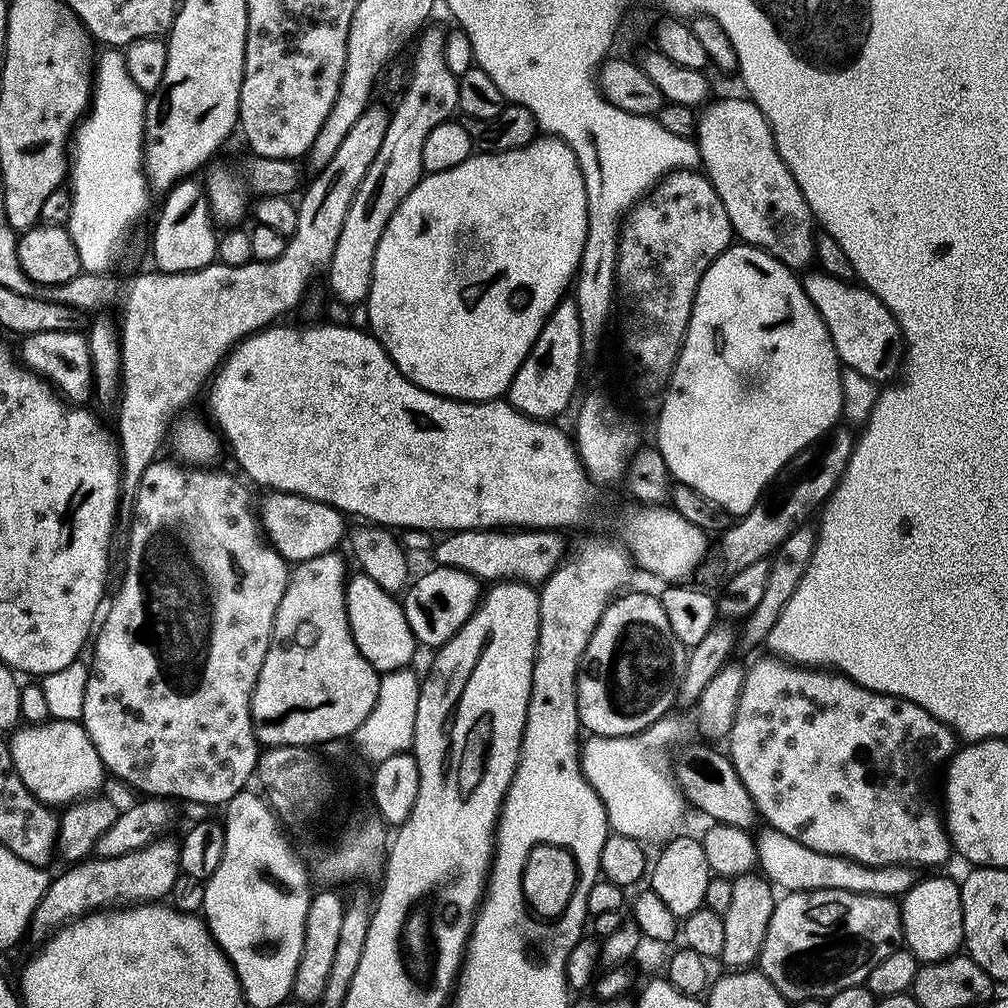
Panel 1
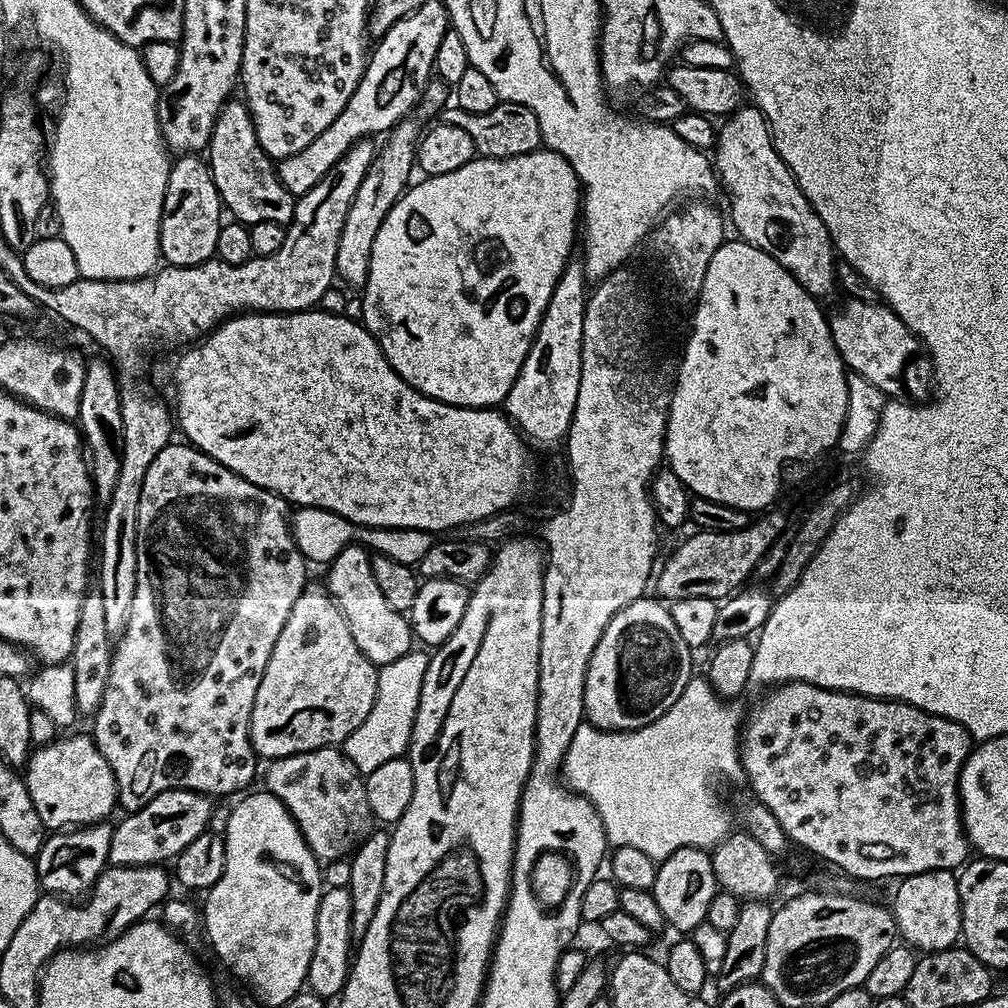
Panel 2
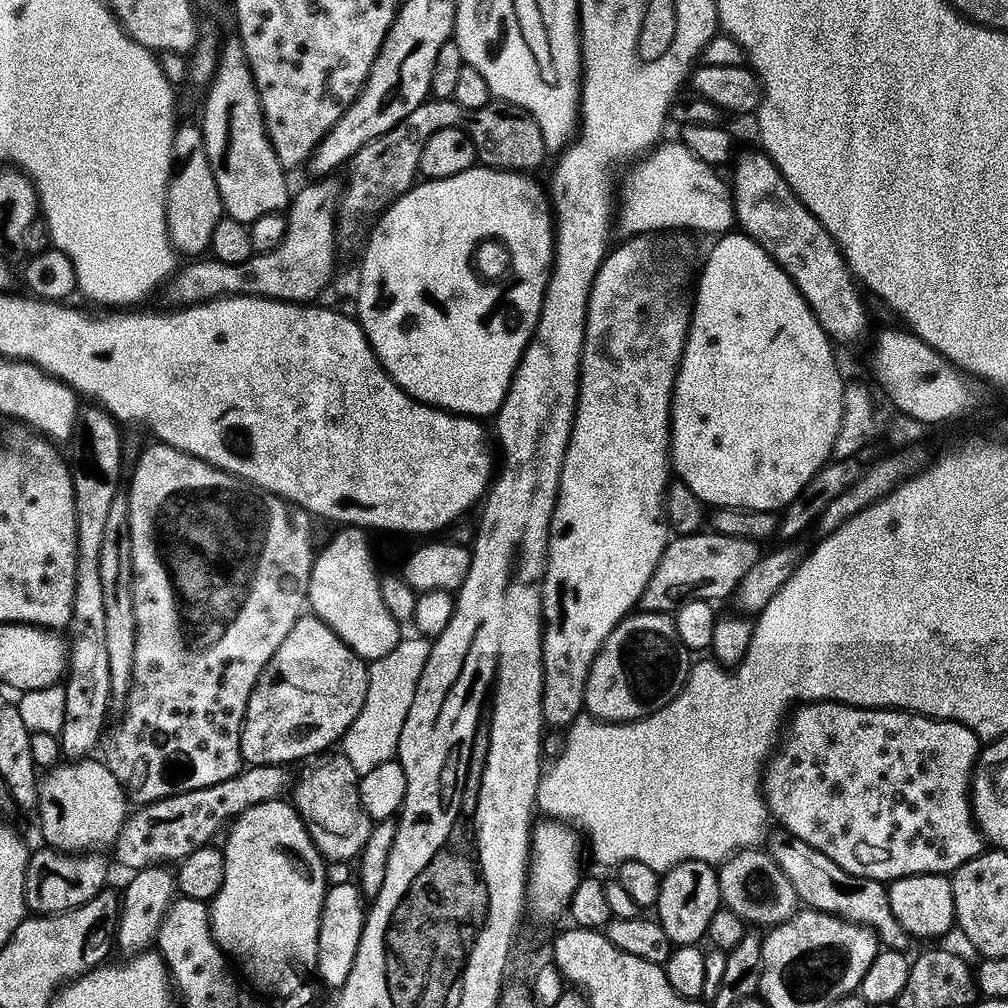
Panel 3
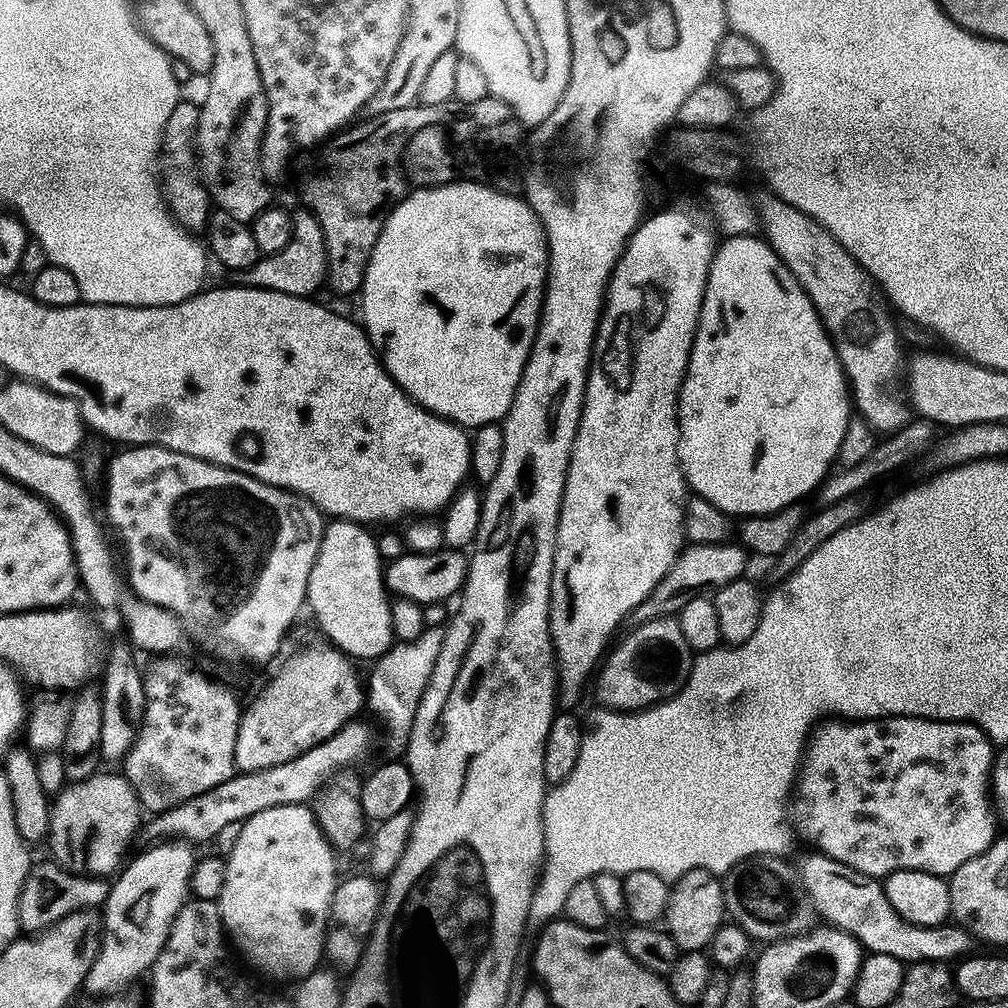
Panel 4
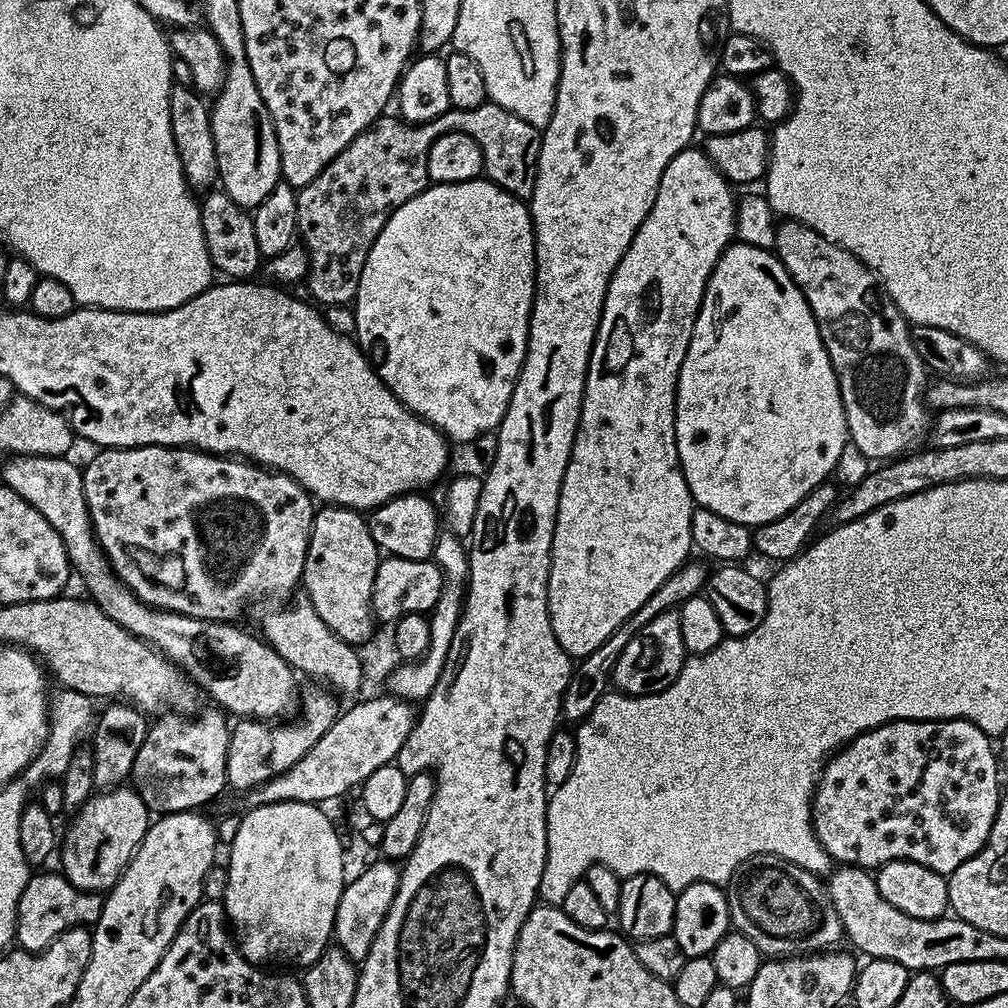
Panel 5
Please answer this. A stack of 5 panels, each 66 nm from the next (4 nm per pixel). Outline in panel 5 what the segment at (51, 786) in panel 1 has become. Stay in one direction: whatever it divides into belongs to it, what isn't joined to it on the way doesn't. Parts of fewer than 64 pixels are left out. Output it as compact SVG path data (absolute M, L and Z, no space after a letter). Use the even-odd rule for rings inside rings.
M121 786L119 788L109 788L97 791L91 795L84 805L71 817L72 825L62 832L62 847L58 852L59 867L62 874L78 890L83 892L107 893L120 880L120 875L128 868L132 861L132 855L148 832L150 823L150 813L147 806L142 802L135 788L131 786Z

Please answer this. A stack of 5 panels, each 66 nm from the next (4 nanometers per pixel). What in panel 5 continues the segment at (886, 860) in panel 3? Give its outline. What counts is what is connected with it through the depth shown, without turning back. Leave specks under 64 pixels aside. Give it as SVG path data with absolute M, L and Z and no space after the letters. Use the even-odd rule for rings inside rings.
M892 720L888 724L871 728L869 732L863 732L858 738L833 752L820 773L816 793L812 795L812 828L816 832L818 842L828 851L833 861L844 866L875 870L895 860L909 860L918 862L947 878L954 870L958 870L958 866L962 866L962 862L974 858L974 854L982 850L986 838L990 838L990 830L994 826L1002 795L996 756L998 757L998 752L994 747L993 737L987 736L981 728L965 720Z

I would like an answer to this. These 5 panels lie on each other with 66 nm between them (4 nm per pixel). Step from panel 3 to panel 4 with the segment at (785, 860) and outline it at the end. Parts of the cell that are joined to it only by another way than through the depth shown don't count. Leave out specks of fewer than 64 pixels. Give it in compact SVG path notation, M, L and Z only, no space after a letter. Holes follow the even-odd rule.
M808 850L798 863L800 884L812 900L817 917L825 925L842 930L859 941L869 953L890 954L905 964L918 961L950 962L965 955L971 948L971 933L965 928L945 922L934 927L907 923L886 898L883 883L875 876L862 874L823 852Z

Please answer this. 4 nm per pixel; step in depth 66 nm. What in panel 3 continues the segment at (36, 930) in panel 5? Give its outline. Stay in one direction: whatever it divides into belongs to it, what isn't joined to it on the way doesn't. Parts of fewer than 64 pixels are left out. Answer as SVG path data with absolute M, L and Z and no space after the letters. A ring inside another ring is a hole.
M40 846L28 857L28 874L24 883L24 902L32 914L51 914L76 908L90 902L99 892L105 891L108 880L109 857L92 850L87 854L62 852L55 848Z

